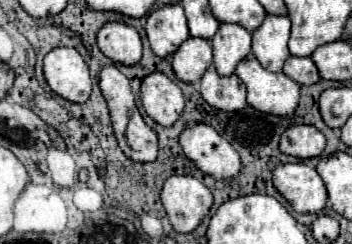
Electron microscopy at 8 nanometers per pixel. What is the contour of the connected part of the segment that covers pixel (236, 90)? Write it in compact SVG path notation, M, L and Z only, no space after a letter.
M208 67L202 75L200 93L208 105L220 111L238 111L246 107L246 85L238 75L218 75L214 67Z

